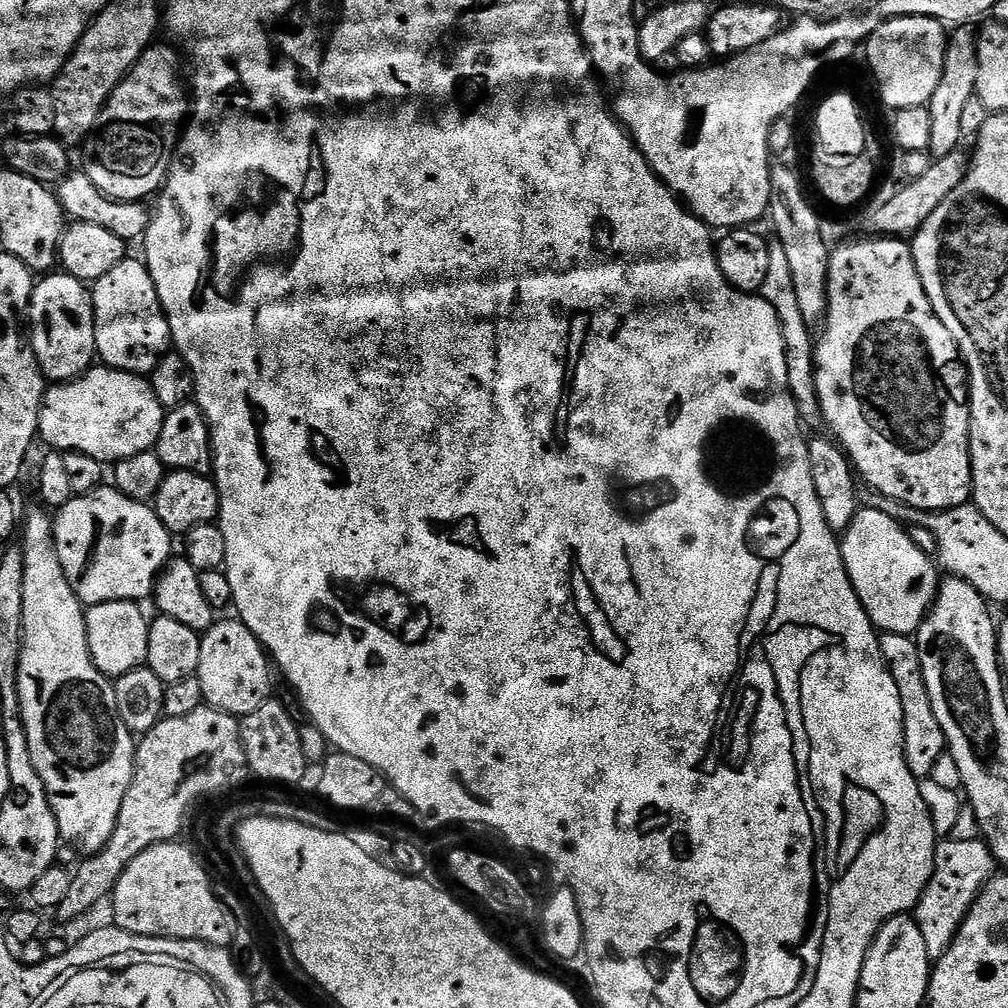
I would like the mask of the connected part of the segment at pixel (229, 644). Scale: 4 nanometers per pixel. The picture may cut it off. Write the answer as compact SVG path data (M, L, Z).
M239 618L217 619L200 638L202 658L195 676L202 682L205 705L228 712L237 718L254 714L258 706L273 695L273 665L264 645Z

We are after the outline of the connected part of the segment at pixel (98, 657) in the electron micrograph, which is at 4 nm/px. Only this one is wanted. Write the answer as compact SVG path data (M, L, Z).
M119 600L118 602L102 602L101 604L91 605L85 611L86 634L88 635L88 645L92 661L97 670L103 676L115 678L122 674L130 674L130 670L141 667L148 658L148 625L149 617L144 617L144 612L139 603L131 600Z

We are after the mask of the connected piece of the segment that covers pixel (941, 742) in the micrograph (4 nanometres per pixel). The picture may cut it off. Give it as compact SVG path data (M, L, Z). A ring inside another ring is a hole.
M885 632L880 636L880 649L894 678L894 686L898 686L898 698L902 698L906 766L910 766L910 774L914 774L917 778L931 777L935 763L946 755L948 743L942 726L938 726L938 714L934 714L934 706L926 690L920 651L912 636L893 632Z

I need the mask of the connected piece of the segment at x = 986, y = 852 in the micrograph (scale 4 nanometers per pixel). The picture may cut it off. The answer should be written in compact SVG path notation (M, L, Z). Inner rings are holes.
M944 838L937 843L936 866L914 909L914 919L922 930L922 938L926 938L929 957L938 958L950 947L966 914L972 909L973 902L984 889L984 885L992 879L992 864L994 865L994 857L983 839L956 841Z

